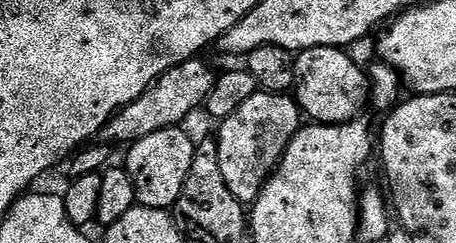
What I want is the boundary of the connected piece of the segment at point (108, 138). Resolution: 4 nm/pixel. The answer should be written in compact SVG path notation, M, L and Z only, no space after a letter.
M196 56L169 68L155 81L152 86L133 104L121 108L105 124L105 128L99 134L98 141L103 144L116 144L115 142L124 142L130 144L137 140L145 140L145 136L152 132L161 132L161 128L182 127L183 121L194 112L195 109L202 107L207 101L209 92L213 92L213 84L217 77L217 70L214 70L207 62L202 62L202 57Z

